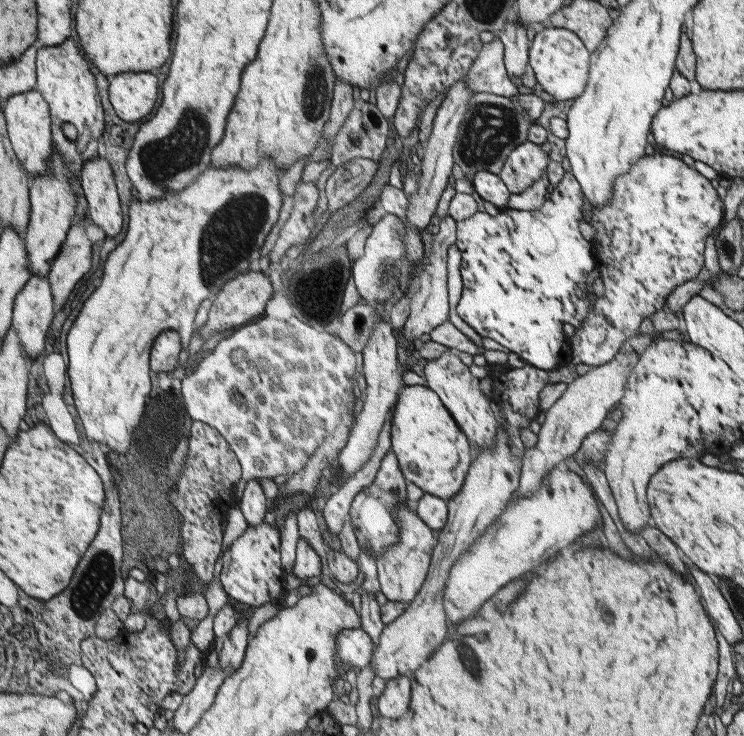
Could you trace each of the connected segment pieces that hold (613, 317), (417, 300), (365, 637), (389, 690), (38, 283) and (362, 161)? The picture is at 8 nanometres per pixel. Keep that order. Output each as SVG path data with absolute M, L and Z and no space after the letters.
M652 151L651 154L645 154L645 156L640 157L633 164L633 168L631 168L628 173L624 173L614 181L614 194L610 202L607 202L607 204L599 204L599 206L591 205L591 215L587 218L587 222L594 227L596 232L594 250L596 251L597 261L600 263L605 293L601 297L595 298L594 308L589 312L589 316L585 318L580 328L575 329L575 333L570 339L572 353L568 361L575 365L590 364L593 368L610 362L612 358L620 352L622 343L627 340L627 338L630 338L630 336L637 335L642 321L645 318L651 318L654 313L662 309L664 304L667 304L667 296L677 286L698 276L698 272L700 272L702 266L704 266L706 240L708 240L708 236L714 232L714 228L718 228L720 224L723 224L722 220L724 220L724 218L722 218L722 216L724 216L722 200L718 198L718 194L716 194L716 190L712 188L710 181L711 180L708 180L708 178L704 178L696 169L686 165L682 159Z
M447 215L442 219L440 218L440 228L438 234L432 235L433 247L431 254L429 254L429 260L427 260L427 264L425 264L425 269L418 276L419 290L417 290L415 295L412 297L412 300L409 301L410 312L408 320L406 320L401 332L396 332L396 330L394 330L395 335L400 333L400 335L403 336L403 340L407 340L409 344L412 343L413 340L416 340L416 338L422 338L424 334L431 334L433 328L436 328L439 324L444 324L449 320L448 312L450 312L450 302L448 301L448 286L446 285L448 284L446 281L448 278L446 260L448 260L448 247L456 242L456 230L457 221L450 215Z
M361 628L341 630L338 640L342 662L346 669L356 668L358 673L371 664L375 645L367 632Z
M397 676L386 681L384 693L378 697L378 712L381 716L396 720L410 706L411 680L407 676Z
M35 275L17 298L13 328L18 329L25 351L37 358L46 350L48 332L58 322L57 298L51 278Z
M351 158L342 166L334 167L334 170L334 173L326 181L326 198L333 209L350 204L352 200L366 190L366 187L372 182L376 170L378 170L378 161L368 158Z

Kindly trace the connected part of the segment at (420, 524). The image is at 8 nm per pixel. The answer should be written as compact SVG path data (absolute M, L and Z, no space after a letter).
M404 504L397 509L397 523L399 526L399 541L386 548L382 556L376 557L376 568L380 583L380 590L387 600L400 602L403 607L408 606L422 588L430 567L430 559L437 543L432 529L415 513L414 507Z

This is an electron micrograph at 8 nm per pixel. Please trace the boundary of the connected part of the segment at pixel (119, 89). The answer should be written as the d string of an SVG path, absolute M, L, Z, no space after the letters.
M149 72L116 75L110 84L111 103L126 122L144 119L156 106L158 78Z

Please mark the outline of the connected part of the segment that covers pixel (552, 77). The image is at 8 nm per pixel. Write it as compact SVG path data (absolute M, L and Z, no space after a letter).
M548 25L536 34L529 48L529 65L534 69L537 83L556 101L576 99L584 93L590 74L590 57L591 51L580 36Z

